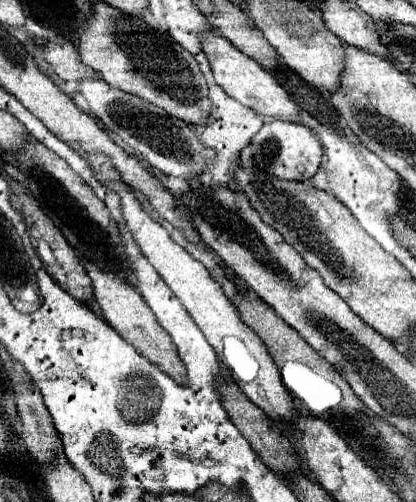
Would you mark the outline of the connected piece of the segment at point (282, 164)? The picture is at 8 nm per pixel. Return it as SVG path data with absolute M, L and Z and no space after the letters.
M271 120L263 124L263 128L251 138L251 146L255 166L281 180L309 180L319 170L319 164L325 154L319 136L311 128L281 120Z

